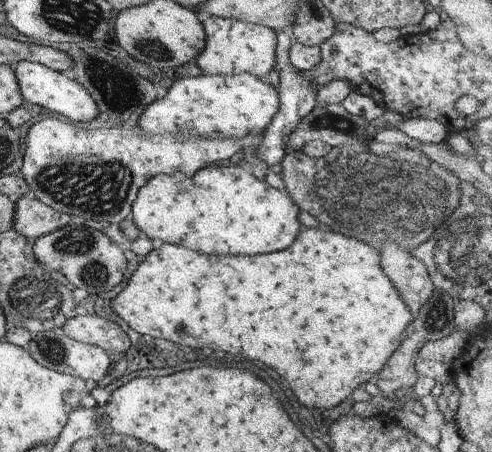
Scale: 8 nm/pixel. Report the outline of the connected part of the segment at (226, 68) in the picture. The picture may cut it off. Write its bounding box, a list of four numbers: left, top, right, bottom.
[195,16,276,80]

